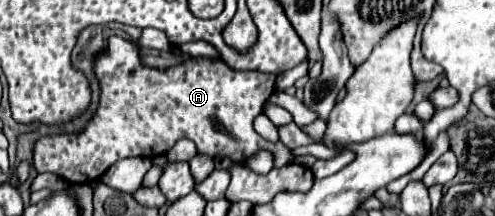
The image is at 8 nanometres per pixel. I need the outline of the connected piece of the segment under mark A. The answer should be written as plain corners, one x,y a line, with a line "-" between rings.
151,27
141,31
137,42
109,37
107,51
95,61
95,73
101,83
99,109
83,133
43,137
35,143
33,165
39,173
49,171
69,183
87,183
99,179
119,159
153,159
167,153
179,139
191,139
199,155
225,155
231,161
245,163
255,151
269,149
275,155
275,167
291,163
293,155
283,143
269,143
253,129
253,119
273,93
273,73
237,71
213,59
187,59
167,71
159,71
143,65
141,47
171,51
165,33

